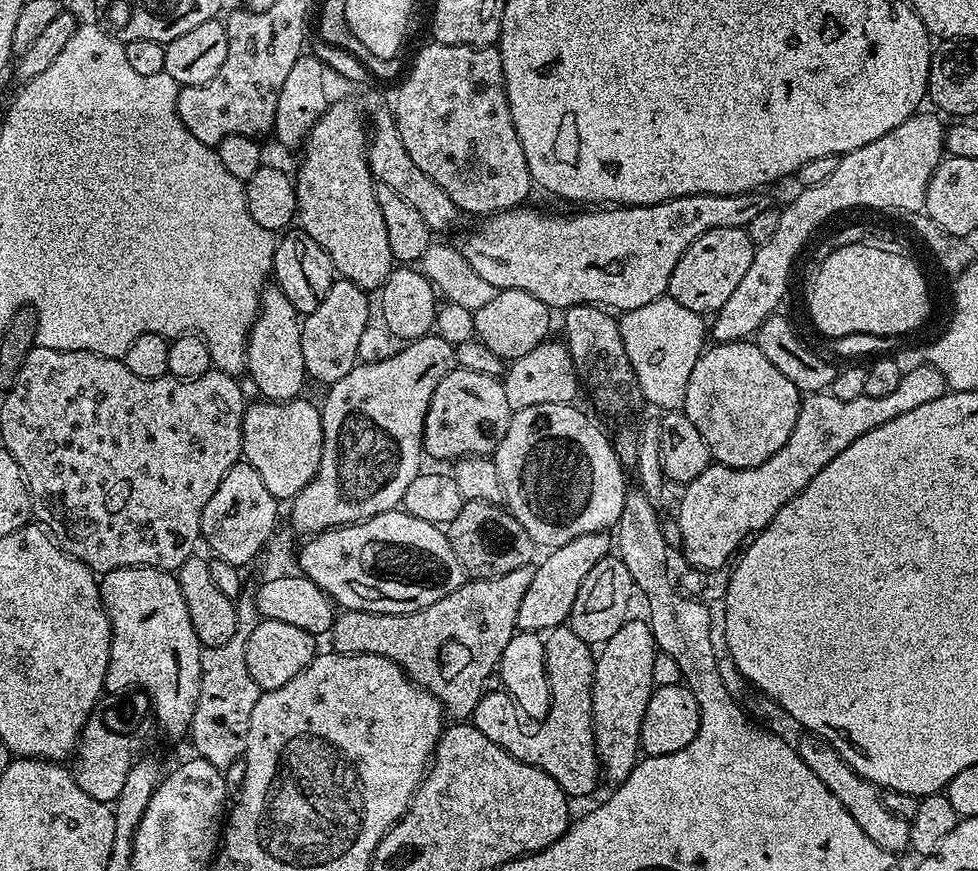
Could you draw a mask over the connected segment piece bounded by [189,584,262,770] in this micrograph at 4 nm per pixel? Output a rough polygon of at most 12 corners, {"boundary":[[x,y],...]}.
{"boundary":[[241,587],[235,630],[200,656],[190,737],[199,759],[243,757],[262,691],[246,667],[260,616]]}

